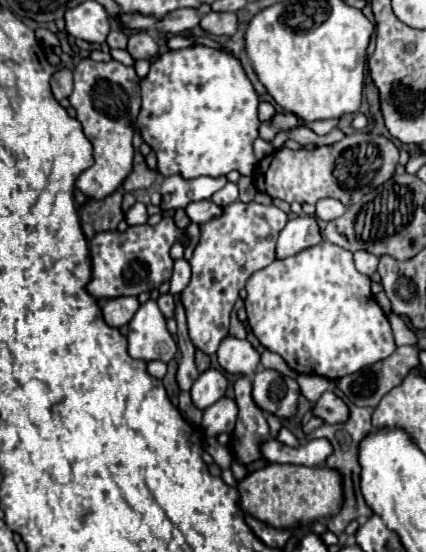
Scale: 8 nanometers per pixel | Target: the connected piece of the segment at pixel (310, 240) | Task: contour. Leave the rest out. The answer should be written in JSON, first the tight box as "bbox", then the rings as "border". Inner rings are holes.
{"bbox":[275,215,321,259],"border":[[[299,215],[289,219],[289,223],[283,227],[277,239],[277,253],[275,259],[287,259],[291,255],[297,255],[299,251],[313,247],[321,243],[321,231],[317,227],[317,219],[311,215]]]}

